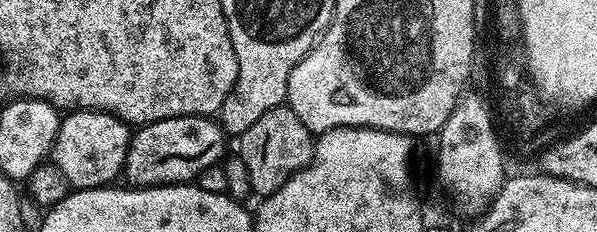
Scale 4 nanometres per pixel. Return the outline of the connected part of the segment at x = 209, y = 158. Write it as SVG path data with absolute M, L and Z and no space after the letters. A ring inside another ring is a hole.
M174 117L138 126L131 135L122 176L127 177L126 184L131 187L194 182L205 167L224 156L223 140L225 134L218 120L211 117Z

